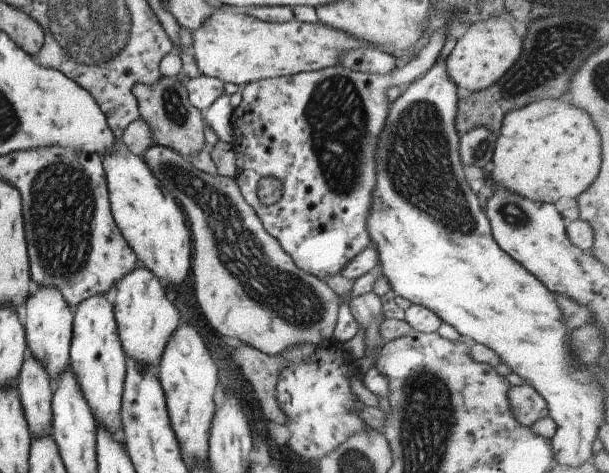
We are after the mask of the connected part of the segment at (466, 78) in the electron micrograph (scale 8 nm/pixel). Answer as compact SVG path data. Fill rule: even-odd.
M489 19L472 24L463 36L456 40L453 51L449 53L445 67L451 81L459 87L465 87L469 91L476 92L495 85L509 69L513 69L513 63L517 61L521 53L521 41L518 35L507 21L502 19Z

